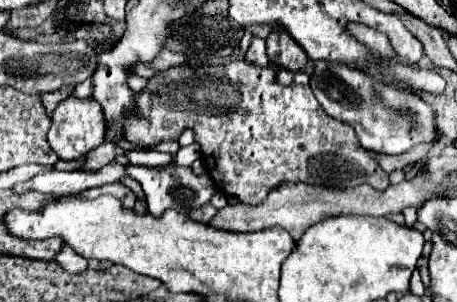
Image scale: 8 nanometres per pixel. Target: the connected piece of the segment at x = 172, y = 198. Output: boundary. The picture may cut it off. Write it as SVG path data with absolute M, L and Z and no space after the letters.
M170 162L166 166L126 166L126 174L132 176L142 184L142 190L146 194L148 210L156 216L162 214L162 210L168 208L168 204L206 204L216 192L216 184L208 174L196 176L186 166L176 166L176 162Z

